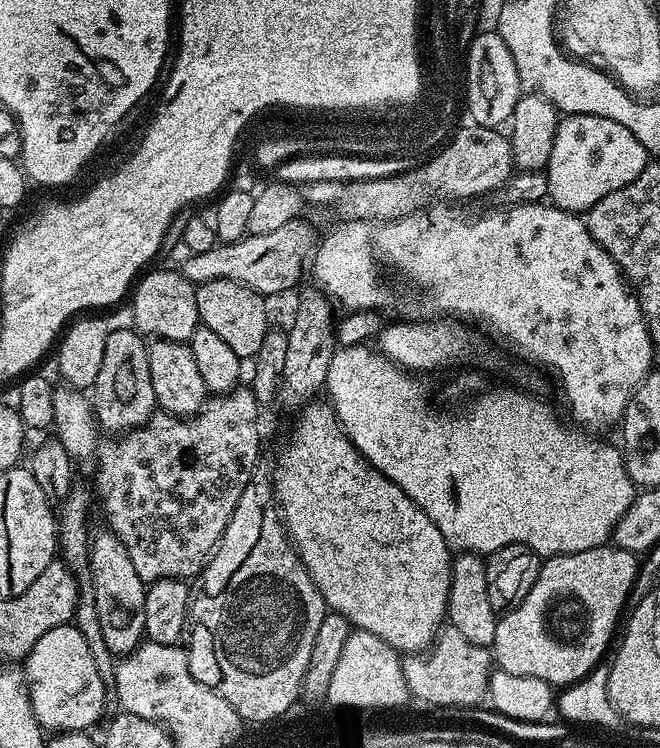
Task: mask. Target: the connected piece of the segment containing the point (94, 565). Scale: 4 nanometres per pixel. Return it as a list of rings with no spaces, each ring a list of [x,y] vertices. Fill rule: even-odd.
[[[105,530],[91,537],[90,569],[92,589],[96,602],[98,622],[102,626],[102,638],[113,657],[123,658],[140,647],[146,633],[146,582],[138,574],[126,546],[116,533]]]

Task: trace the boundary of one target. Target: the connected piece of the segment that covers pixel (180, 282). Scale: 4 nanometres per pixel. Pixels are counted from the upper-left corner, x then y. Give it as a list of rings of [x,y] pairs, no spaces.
[[[160,268],[157,272],[147,272],[135,281],[130,292],[131,327],[148,338],[191,341],[194,330],[201,327],[196,301],[197,285],[190,283],[180,270],[171,272],[168,268]]]

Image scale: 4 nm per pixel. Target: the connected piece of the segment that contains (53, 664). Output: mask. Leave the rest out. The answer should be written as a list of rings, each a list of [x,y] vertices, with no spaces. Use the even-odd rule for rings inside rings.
[[[71,623],[58,626],[33,646],[26,657],[28,692],[41,728],[62,732],[83,732],[100,720],[104,712],[106,681],[90,654],[86,638]]]

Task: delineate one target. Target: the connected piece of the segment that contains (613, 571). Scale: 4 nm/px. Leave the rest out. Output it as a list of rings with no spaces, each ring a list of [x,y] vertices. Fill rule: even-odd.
[[[615,546],[547,557],[540,565],[534,586],[530,586],[530,594],[526,594],[514,610],[503,613],[497,619],[494,642],[490,646],[495,663],[510,674],[542,678],[553,686],[567,686],[581,680],[605,659],[604,651],[612,640],[616,619],[624,604],[629,603],[628,591],[636,580],[637,567],[637,553]]]

